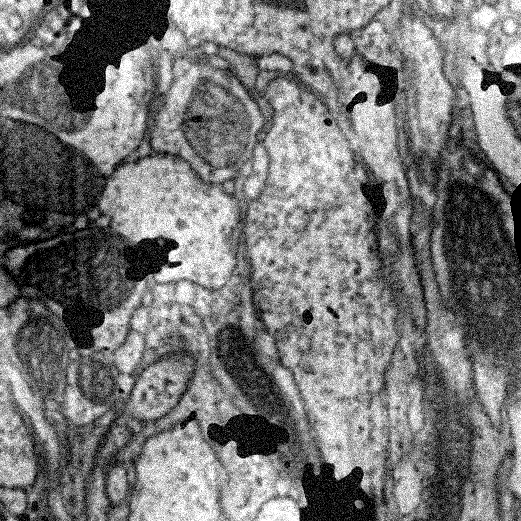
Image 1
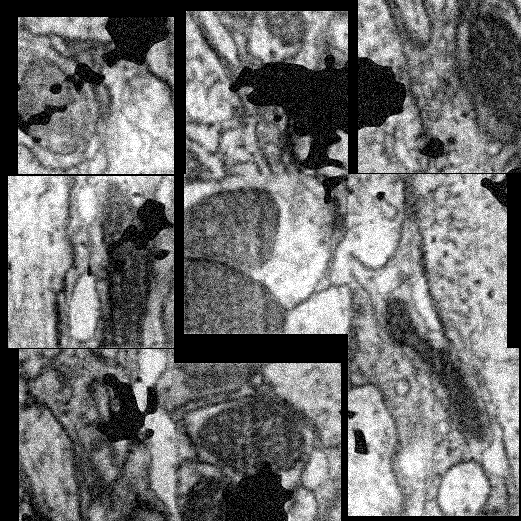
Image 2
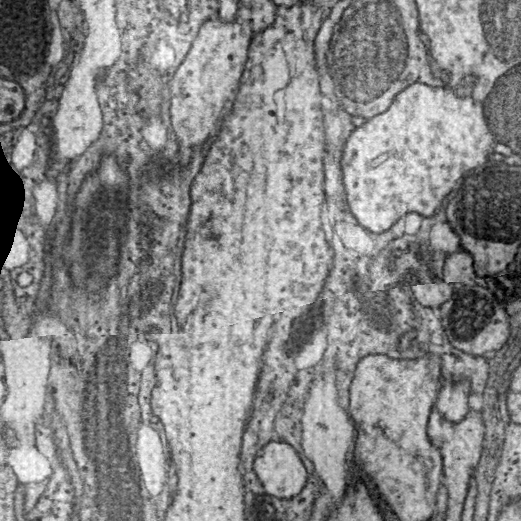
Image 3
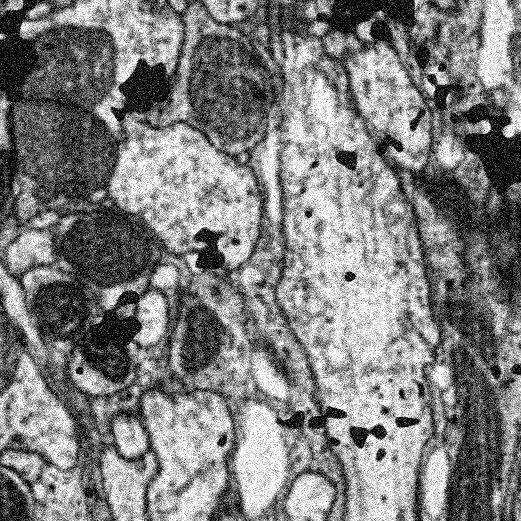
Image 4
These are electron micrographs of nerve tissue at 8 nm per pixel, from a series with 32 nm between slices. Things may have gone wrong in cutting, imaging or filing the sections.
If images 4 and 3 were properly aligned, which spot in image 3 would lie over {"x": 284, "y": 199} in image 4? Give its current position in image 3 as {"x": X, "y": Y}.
{"x": 321, "y": 165}

